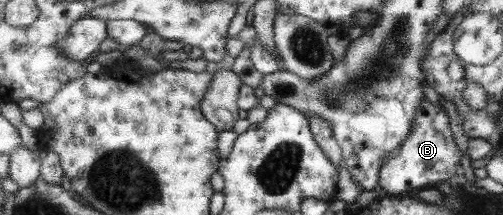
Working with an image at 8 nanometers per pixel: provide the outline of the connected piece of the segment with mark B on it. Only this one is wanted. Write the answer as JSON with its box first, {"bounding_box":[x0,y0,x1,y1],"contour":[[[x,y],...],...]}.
{"bounding_box":[377,99,462,196],"contour":[[[423,99],[419,103],[419,108],[416,109],[417,115],[413,117],[412,131],[405,136],[404,143],[399,148],[393,149],[388,156],[381,161],[381,168],[379,171],[380,181],[377,190],[381,194],[398,196],[417,193],[418,191],[439,185],[448,181],[453,175],[461,171],[459,161],[462,158],[460,151],[455,145],[455,141],[451,136],[449,129],[449,119],[445,115],[443,108],[439,104],[433,104]]]}

